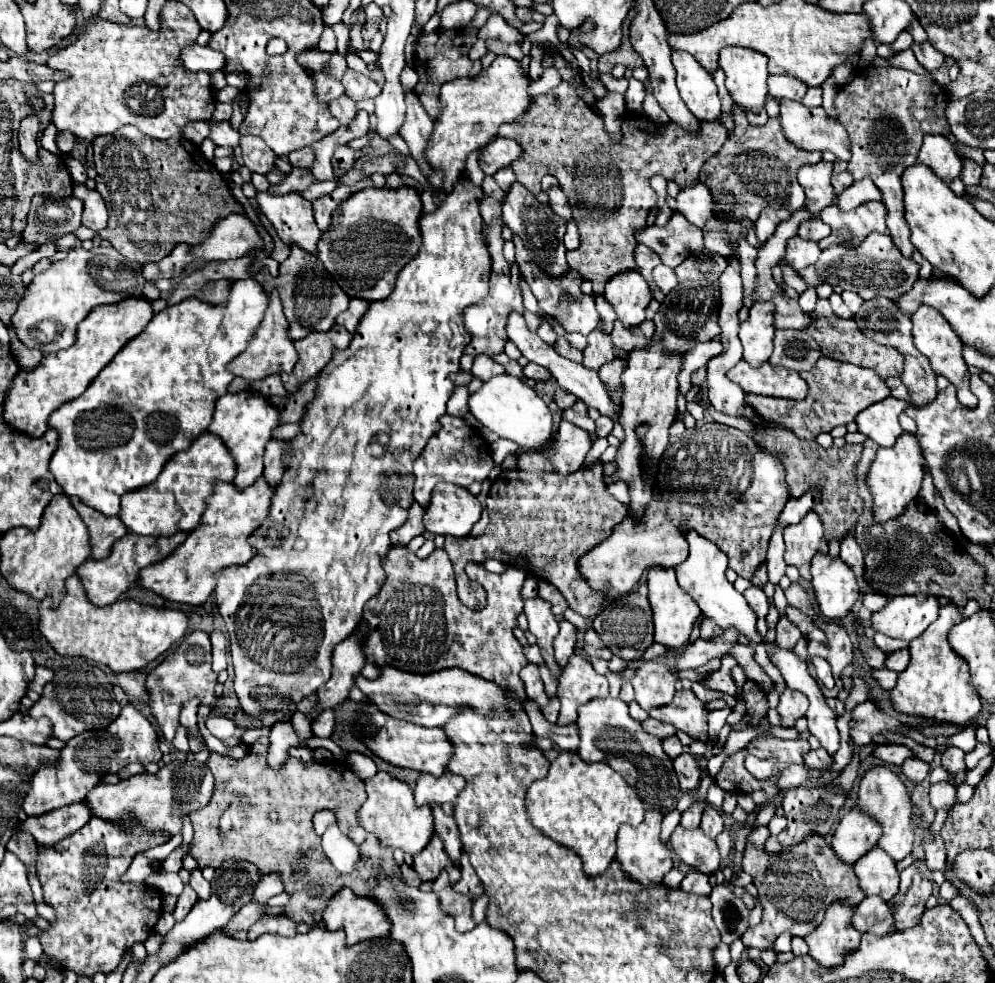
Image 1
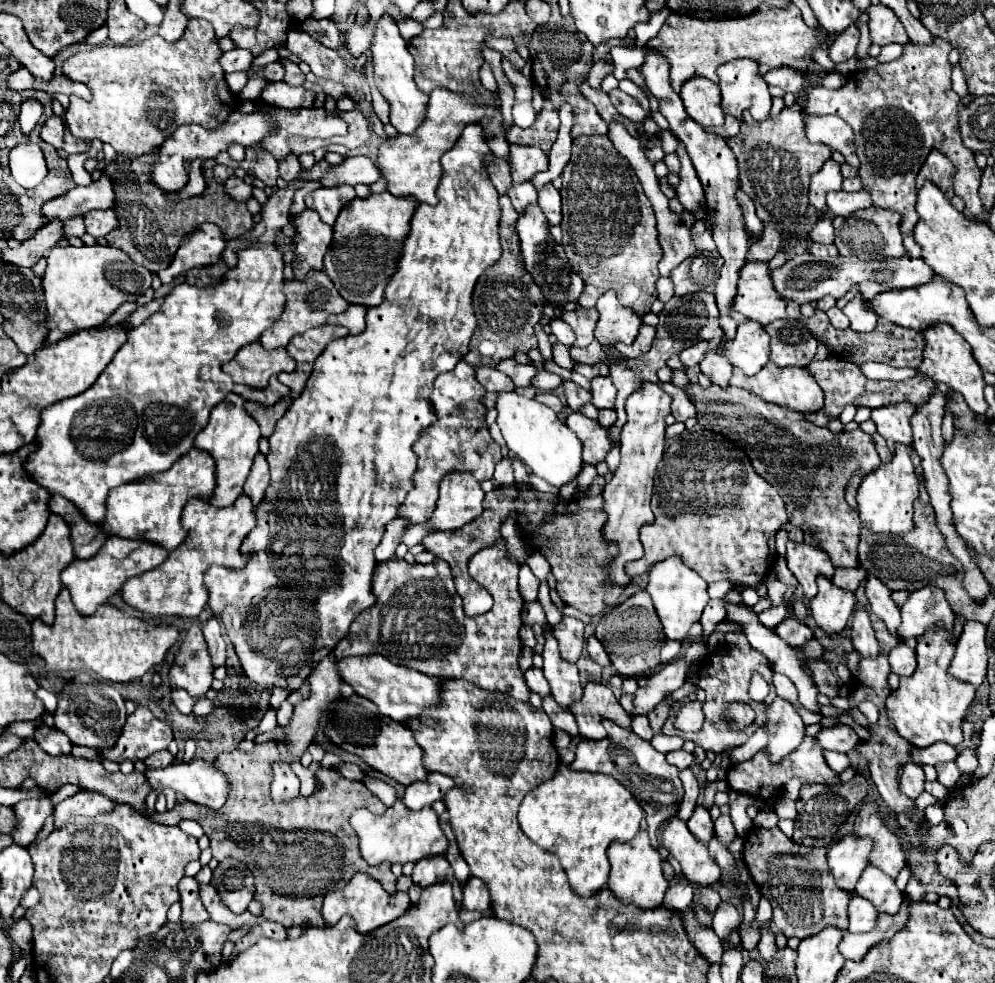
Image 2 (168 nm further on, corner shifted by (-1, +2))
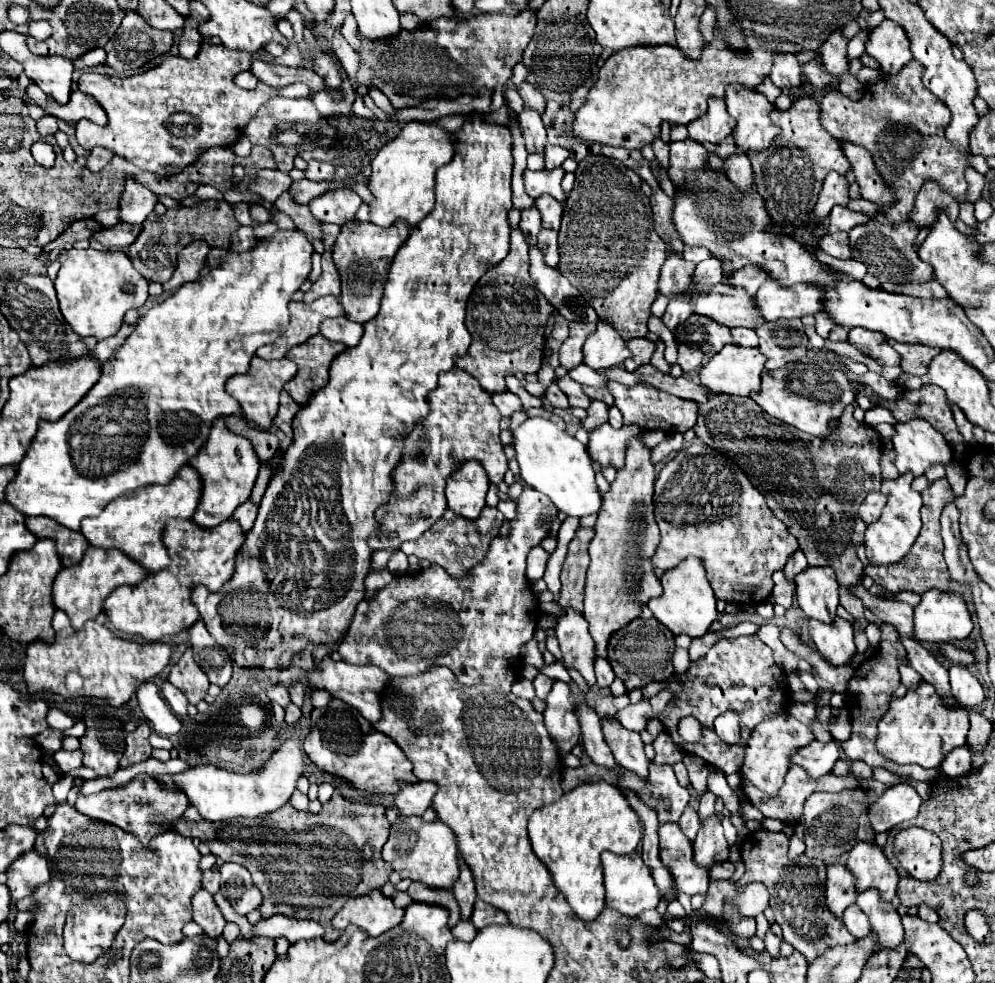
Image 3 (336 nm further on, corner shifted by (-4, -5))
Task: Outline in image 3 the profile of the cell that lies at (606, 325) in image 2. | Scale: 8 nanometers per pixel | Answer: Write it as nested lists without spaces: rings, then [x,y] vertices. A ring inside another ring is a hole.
[[[605,321],[597,325],[597,329],[587,337],[587,343],[583,345],[583,363],[591,369],[619,367],[627,357],[631,357],[627,341],[623,341],[613,325]]]

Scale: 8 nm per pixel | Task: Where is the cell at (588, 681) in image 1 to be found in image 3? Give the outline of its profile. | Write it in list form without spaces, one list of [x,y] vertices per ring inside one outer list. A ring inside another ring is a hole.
[[[603,719],[601,725],[603,725],[605,743],[611,747],[615,761],[627,771],[633,771],[639,779],[647,779],[651,761],[645,757],[639,733],[623,729],[615,719]]]

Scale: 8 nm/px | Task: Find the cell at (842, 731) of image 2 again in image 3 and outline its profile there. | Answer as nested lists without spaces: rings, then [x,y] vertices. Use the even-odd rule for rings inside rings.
[[[813,741],[807,747],[799,747],[799,751],[791,755],[791,763],[803,767],[807,775],[811,775],[813,779],[819,779],[821,775],[827,775],[831,771],[839,755],[841,751],[837,741],[831,741],[831,743]]]

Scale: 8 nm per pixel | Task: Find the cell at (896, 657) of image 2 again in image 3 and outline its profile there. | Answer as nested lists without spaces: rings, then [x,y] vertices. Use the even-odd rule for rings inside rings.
[[[901,665],[901,667],[899,667],[899,673],[901,673],[901,683],[903,683],[907,689],[915,691],[915,689],[919,687],[919,683],[921,683],[921,675],[919,675],[913,667],[909,667],[909,665]]]

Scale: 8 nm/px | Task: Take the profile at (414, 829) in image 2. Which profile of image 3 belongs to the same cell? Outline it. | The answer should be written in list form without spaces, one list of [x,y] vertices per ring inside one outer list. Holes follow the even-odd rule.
[[[399,817],[391,825],[389,841],[383,845],[383,861],[391,863],[401,879],[411,879],[427,883],[427,887],[447,887],[451,889],[459,877],[459,847],[453,831],[441,823],[427,823],[421,817]]]

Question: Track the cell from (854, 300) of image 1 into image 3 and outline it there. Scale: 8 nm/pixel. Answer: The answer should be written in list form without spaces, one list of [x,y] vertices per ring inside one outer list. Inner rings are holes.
[[[857,327],[857,329],[851,329],[849,341],[851,341],[853,345],[865,347],[865,349],[869,351],[869,357],[883,367],[881,375],[883,375],[887,381],[897,381],[897,377],[903,373],[895,349],[887,345],[887,341],[885,341],[883,335],[875,333],[875,331],[865,331],[865,329]]]

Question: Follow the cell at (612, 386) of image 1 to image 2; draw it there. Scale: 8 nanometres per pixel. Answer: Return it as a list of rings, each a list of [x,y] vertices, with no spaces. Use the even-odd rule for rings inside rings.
[[[596,376],[592,380],[592,404],[596,408],[614,408],[616,400],[616,388],[610,380],[610,376]]]

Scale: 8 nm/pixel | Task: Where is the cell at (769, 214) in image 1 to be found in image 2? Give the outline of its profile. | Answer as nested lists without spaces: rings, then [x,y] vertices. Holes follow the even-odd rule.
[[[764,224],[764,230],[762,230],[762,236],[758,242],[754,242],[746,254],[746,260],[752,262],[752,260],[772,260],[774,254],[780,250],[780,242],[782,242],[782,234],[778,230],[776,224]]]

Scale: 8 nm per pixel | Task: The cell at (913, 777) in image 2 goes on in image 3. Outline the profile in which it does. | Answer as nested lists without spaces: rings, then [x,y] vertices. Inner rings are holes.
[[[893,785],[869,807],[869,823],[875,833],[883,833],[903,821],[915,819],[919,807],[921,797],[913,787]]]

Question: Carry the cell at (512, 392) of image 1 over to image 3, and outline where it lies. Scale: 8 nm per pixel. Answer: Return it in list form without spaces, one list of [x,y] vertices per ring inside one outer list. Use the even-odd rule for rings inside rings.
[[[545,417],[527,419],[519,425],[513,437],[513,449],[517,451],[521,479],[547,495],[557,511],[565,513],[567,517],[585,517],[601,511],[601,495],[595,483],[591,457],[575,437],[571,437],[567,431],[561,431],[553,421]]]

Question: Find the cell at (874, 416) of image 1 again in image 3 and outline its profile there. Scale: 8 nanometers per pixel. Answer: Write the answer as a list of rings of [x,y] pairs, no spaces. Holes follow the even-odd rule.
[[[915,419],[911,423],[899,423],[895,429],[893,447],[899,473],[911,471],[915,477],[921,477],[933,463],[947,465],[953,461],[953,449],[927,421]]]

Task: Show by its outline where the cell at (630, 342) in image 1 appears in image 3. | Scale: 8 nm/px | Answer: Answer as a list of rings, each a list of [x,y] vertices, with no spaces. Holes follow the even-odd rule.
[[[631,339],[627,343],[627,349],[631,351],[631,357],[623,363],[623,367],[627,371],[635,371],[637,367],[649,363],[649,359],[651,359],[651,355],[655,351],[655,343],[647,341],[647,339]]]

